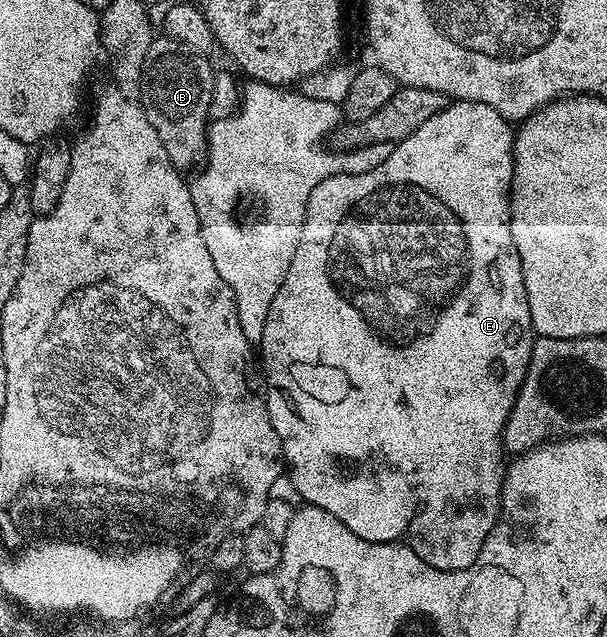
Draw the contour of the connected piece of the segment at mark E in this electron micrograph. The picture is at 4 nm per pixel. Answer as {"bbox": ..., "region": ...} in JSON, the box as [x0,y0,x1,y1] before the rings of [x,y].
{"bbox":[260,101,536,543],"region":[[[454,101],[447,104],[444,111],[432,115],[428,123],[423,123],[419,129],[412,131],[408,139],[397,142],[387,152],[386,157],[376,167],[363,173],[341,173],[324,179],[324,183],[316,183],[312,187],[312,195],[308,195],[306,218],[302,228],[300,243],[296,243],[296,255],[292,255],[292,267],[288,267],[288,275],[284,275],[284,283],[280,283],[280,291],[276,291],[276,299],[272,299],[272,308],[268,310],[268,323],[264,323],[264,335],[260,342],[262,348],[261,372],[266,376],[267,389],[264,392],[266,410],[272,419],[272,427],[282,444],[282,456],[285,468],[292,483],[296,483],[296,491],[300,491],[303,502],[315,505],[340,519],[352,535],[360,535],[360,539],[372,543],[397,541],[407,536],[412,515],[420,507],[421,501],[434,501],[434,497],[446,497],[446,501],[454,501],[454,509],[462,513],[462,509],[482,509],[482,517],[486,517],[486,530],[493,531],[498,522],[500,502],[502,500],[502,478],[504,476],[504,446],[502,432],[506,426],[508,415],[516,403],[516,395],[526,378],[528,363],[532,355],[532,347],[536,340],[532,315],[528,307],[528,295],[524,291],[524,275],[520,267],[520,255],[516,251],[516,243],[512,243],[510,230],[510,180],[514,174],[514,135],[511,122],[505,121],[500,114],[492,111],[492,107],[484,107],[484,103],[471,101]]]}

